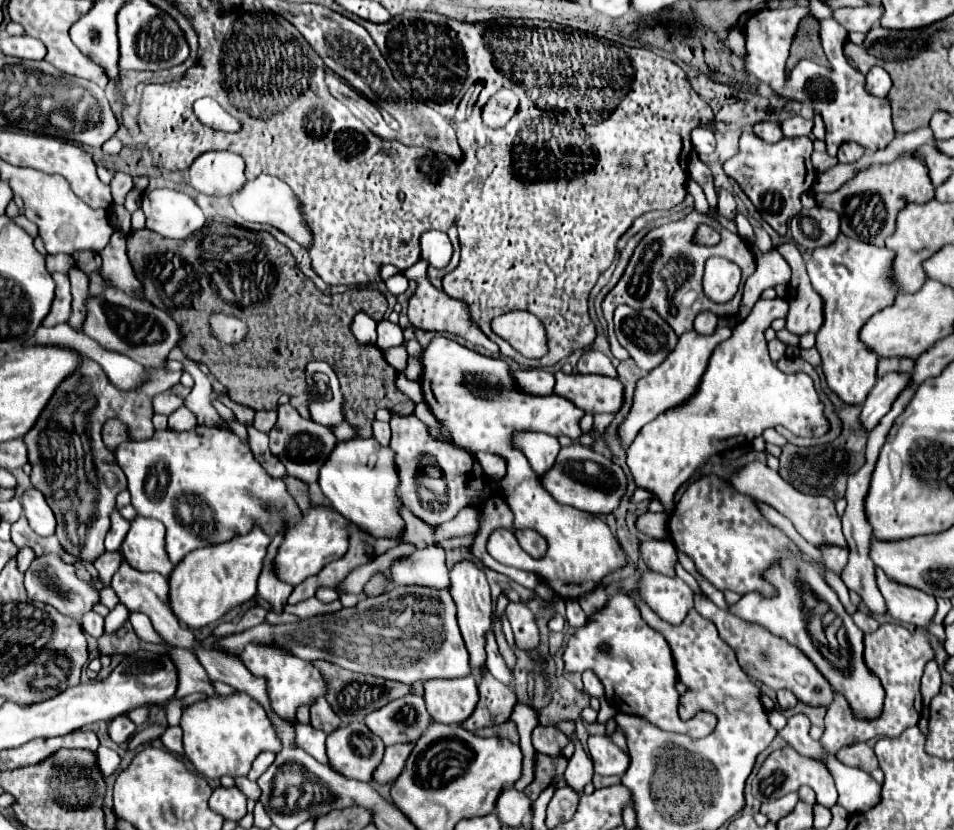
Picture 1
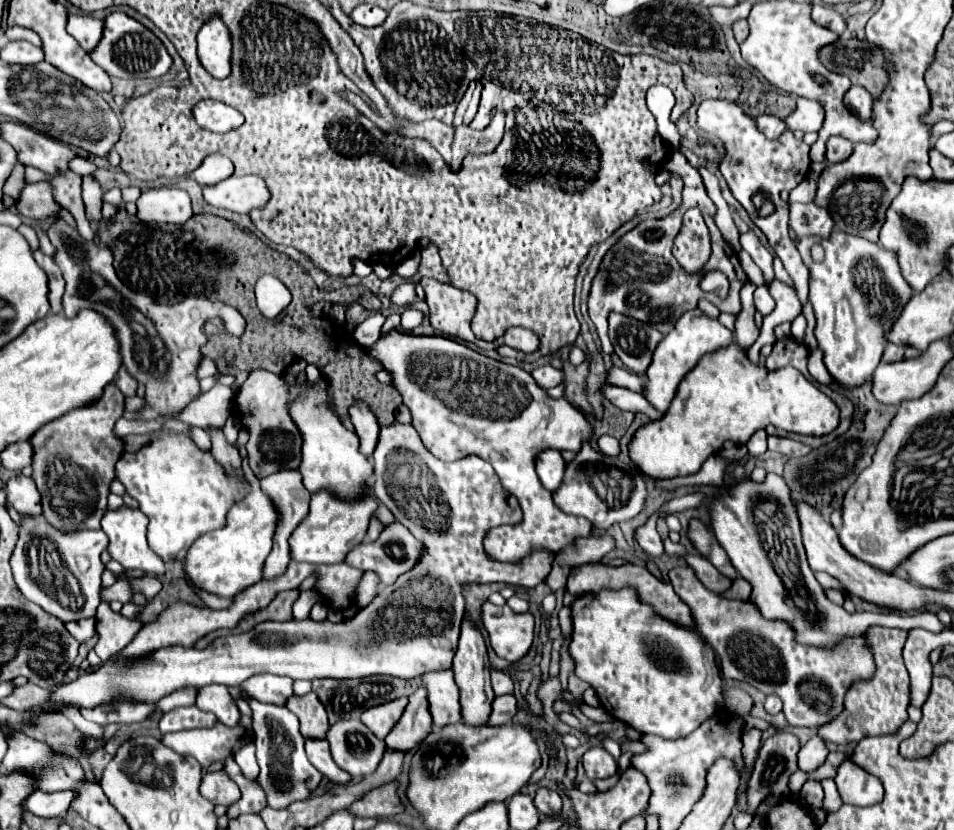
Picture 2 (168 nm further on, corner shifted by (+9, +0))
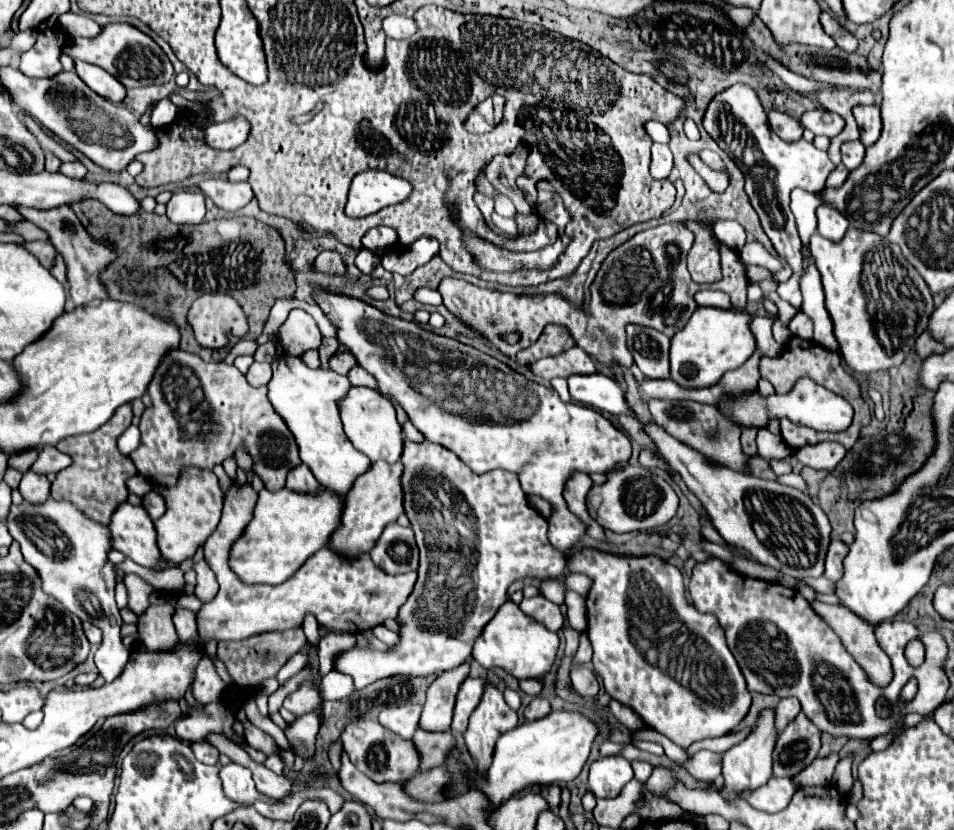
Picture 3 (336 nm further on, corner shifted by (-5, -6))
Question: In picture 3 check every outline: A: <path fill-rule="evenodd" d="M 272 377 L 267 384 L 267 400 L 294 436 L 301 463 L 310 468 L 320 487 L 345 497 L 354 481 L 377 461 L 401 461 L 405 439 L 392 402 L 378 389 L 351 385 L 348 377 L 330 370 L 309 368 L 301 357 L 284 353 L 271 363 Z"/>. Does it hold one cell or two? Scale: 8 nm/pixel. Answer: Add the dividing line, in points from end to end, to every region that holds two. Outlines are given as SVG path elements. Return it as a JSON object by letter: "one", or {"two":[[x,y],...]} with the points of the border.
{"A":{"two":[[351,385],[336,402],[342,429],[351,445],[357,451],[361,451],[372,463]]}}

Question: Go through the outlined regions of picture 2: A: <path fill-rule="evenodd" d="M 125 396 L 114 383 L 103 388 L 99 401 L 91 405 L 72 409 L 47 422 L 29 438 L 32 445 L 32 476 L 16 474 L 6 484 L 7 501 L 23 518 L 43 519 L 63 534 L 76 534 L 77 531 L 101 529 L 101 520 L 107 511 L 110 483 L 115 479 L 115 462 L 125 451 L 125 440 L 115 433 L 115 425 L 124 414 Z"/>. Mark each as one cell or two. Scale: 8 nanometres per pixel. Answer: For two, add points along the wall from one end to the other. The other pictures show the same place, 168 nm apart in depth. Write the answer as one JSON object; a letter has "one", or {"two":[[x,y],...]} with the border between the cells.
{"A":{"two":[[31,477],[40,494],[40,517]]}}

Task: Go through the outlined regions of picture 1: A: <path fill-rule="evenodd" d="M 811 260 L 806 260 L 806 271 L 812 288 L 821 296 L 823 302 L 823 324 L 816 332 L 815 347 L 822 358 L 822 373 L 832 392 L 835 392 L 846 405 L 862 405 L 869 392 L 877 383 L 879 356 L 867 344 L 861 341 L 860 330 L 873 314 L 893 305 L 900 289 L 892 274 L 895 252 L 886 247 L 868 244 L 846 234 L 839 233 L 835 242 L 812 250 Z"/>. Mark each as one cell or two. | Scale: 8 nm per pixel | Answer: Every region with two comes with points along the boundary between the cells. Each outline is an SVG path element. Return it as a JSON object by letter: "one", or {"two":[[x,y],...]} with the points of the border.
{"A":"one"}

